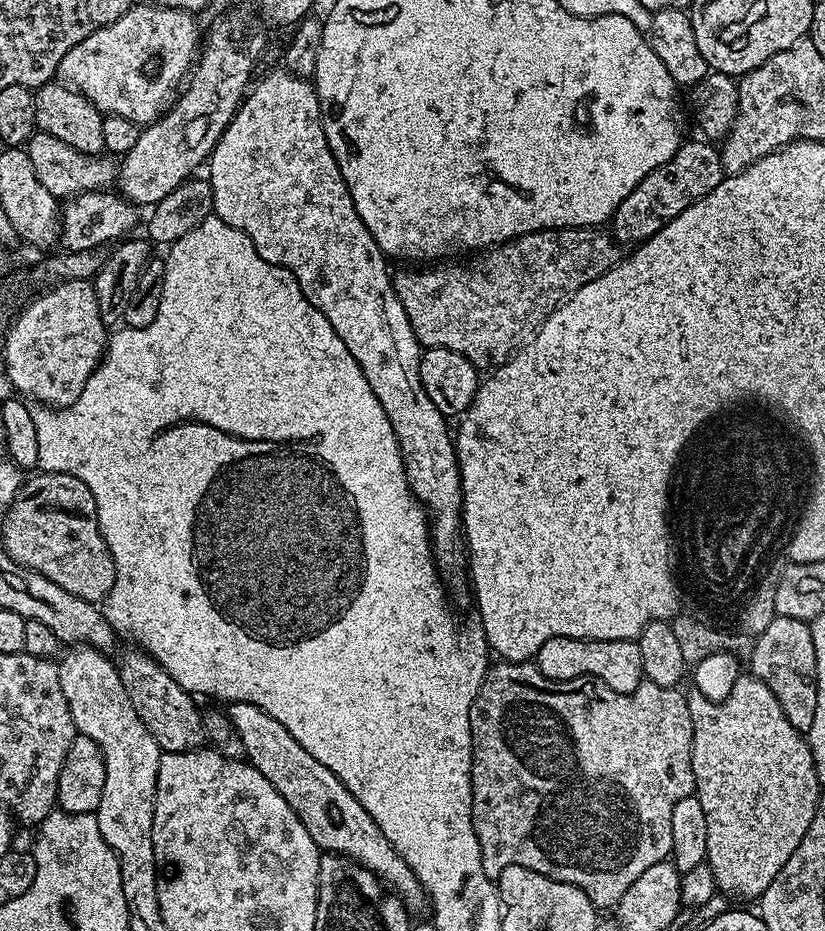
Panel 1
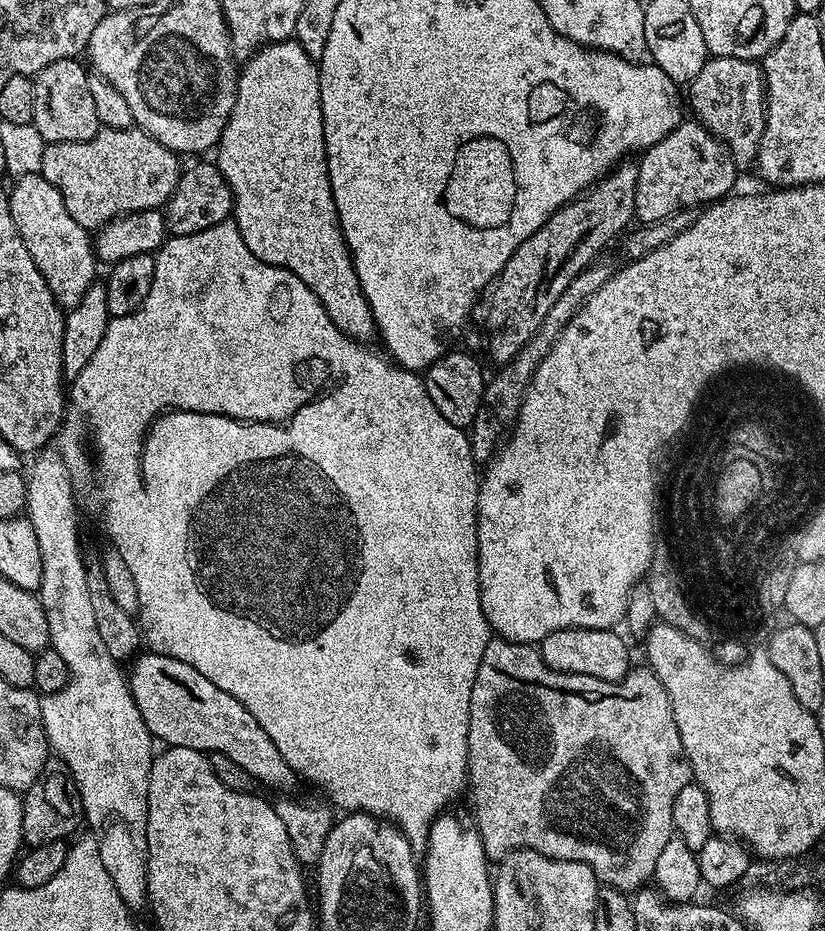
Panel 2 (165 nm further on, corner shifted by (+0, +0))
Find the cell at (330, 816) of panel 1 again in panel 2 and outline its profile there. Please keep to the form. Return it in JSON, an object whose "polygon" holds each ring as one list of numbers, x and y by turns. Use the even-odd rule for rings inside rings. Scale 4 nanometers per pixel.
{"polygon":[[148,650,137,655,131,661,130,667,132,667,132,673,129,671,126,676,128,689,132,691,132,697,142,714,142,722,146,722,149,734,159,743,161,740,161,745,174,748,193,748,196,752,205,754,209,752,226,754,226,758,230,758,230,762,238,762,238,766,242,766,242,770,246,770,246,774,253,776,263,787,264,784,268,788,292,788,295,786,296,780,298,781,298,773,289,766,286,758,282,758,282,754,278,754,278,746,274,746,274,742,270,742,270,734,266,734,266,730,262,730,262,726,258,726,254,714,250,714,250,710,246,710,246,706,242,706,242,702,238,702,230,694,226,694,226,690,218,690,218,686,214,686,214,682,210,682,210,678,206,678,201,672,194,670,194,666,186,666,186,662,178,662,178,658,170,658,161,652]]}

